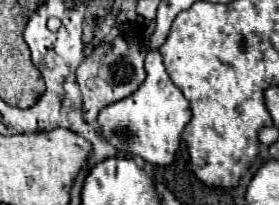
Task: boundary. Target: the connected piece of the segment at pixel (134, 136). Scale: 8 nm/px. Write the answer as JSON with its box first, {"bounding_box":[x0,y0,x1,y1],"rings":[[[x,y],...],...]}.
{"bounding_box":[98,51,192,165],"rings":[[[148,51],[144,69],[146,69],[144,83],[130,97],[102,109],[98,121],[102,125],[104,139],[110,139],[116,131],[124,131],[122,149],[128,151],[130,155],[138,155],[152,165],[170,165],[180,147],[182,131],[192,119],[192,111],[182,91],[166,75],[158,51]]]}

